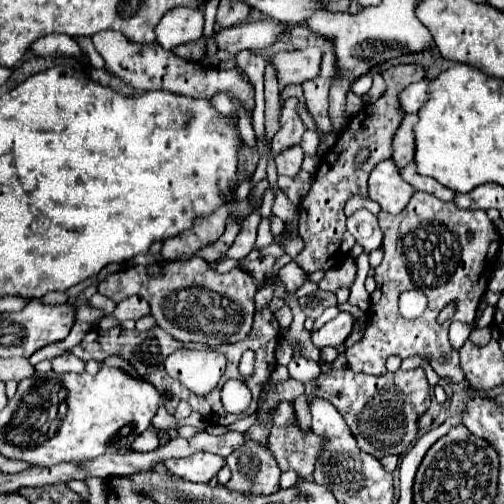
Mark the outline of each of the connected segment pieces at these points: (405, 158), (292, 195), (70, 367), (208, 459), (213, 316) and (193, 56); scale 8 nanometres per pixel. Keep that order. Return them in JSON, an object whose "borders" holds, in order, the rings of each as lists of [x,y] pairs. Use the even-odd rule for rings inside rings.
{"borders":[[[[405,115],[403,123],[399,123],[393,135],[393,161],[399,169],[413,161],[415,141],[413,141],[413,125],[417,123],[417,115]]],[[[302,170],[295,178],[278,176],[277,184],[295,205],[299,205],[311,187],[312,178],[310,173]]],[[[63,353],[53,359],[53,371],[57,373],[83,373],[85,371],[85,361],[71,353]]],[[[195,453],[185,459],[167,459],[165,467],[171,473],[195,483],[209,483],[211,477],[225,465],[225,459],[213,453]]],[[[193,257],[189,261],[163,261],[147,267],[127,267],[101,281],[97,291],[115,303],[121,303],[131,295],[145,297],[159,327],[183,343],[201,343],[205,347],[245,339],[251,331],[256,311],[253,297],[257,293],[257,285],[253,275],[239,267],[217,275],[201,257]]],[[[197,39],[193,43],[185,43],[185,45],[179,45],[173,49],[175,55],[183,57],[183,59],[191,59],[191,61],[201,61],[203,59],[203,53],[205,53],[205,43],[203,39]]]]}

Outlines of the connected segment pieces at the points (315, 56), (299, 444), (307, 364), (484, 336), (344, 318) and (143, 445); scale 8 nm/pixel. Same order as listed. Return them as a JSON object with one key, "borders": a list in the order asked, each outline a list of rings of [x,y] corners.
{"borders":[[[[307,47],[303,51],[283,51],[275,53],[269,63],[275,69],[279,89],[291,83],[303,83],[319,73],[321,51],[317,47]]],[[[281,403],[273,413],[273,427],[267,447],[275,455],[281,471],[293,469],[299,477],[309,477],[323,443],[325,439],[319,439],[313,431],[303,433],[299,429],[291,403]]],[[[293,355],[293,359],[287,365],[289,375],[297,381],[305,383],[305,395],[311,395],[311,391],[315,389],[315,379],[321,373],[319,363],[303,357],[303,355]]],[[[483,327],[483,329],[475,329],[471,333],[471,341],[475,345],[487,345],[491,341],[491,327]]],[[[339,313],[335,319],[331,319],[329,323],[325,323],[319,331],[315,331],[311,335],[311,341],[317,349],[323,347],[339,347],[345,343],[345,339],[349,337],[353,329],[353,315],[349,313]]],[[[147,429],[143,435],[139,435],[135,441],[133,441],[133,449],[135,451],[151,451],[151,449],[157,449],[159,447],[159,435],[151,429]]]]}

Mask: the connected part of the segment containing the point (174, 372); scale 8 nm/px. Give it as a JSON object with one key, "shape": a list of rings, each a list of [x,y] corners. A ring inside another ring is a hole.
{"shape":[[[179,349],[165,359],[165,371],[197,395],[209,393],[225,371],[225,355],[213,349]]]}

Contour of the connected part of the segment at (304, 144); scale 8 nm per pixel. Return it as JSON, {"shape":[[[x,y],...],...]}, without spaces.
{"shape":[[[306,130],[302,136],[300,146],[306,154],[315,156],[319,145],[319,136],[315,131]]]}

